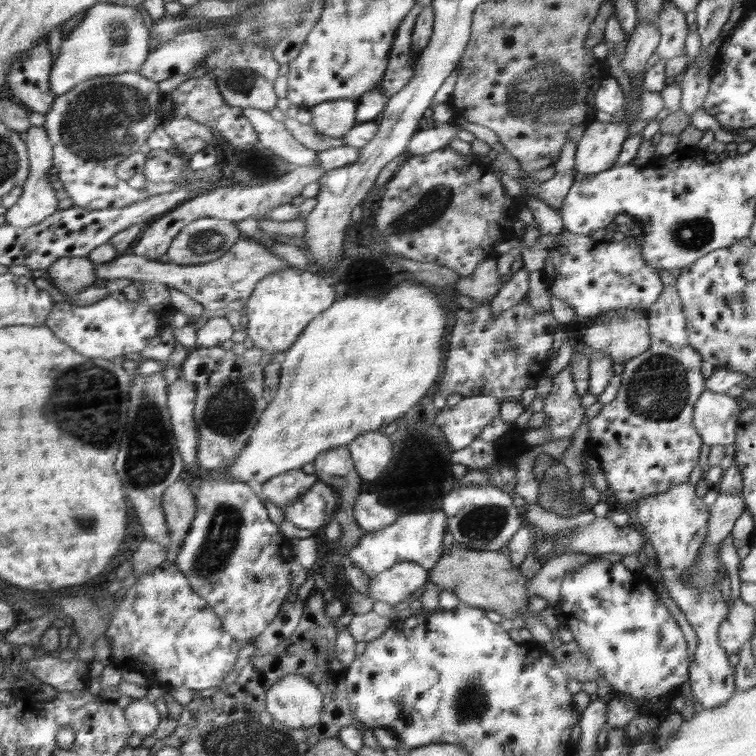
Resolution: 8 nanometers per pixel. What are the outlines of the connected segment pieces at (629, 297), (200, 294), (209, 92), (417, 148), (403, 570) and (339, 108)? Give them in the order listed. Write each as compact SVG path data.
M562 230L558 235L558 240L554 243L553 246L548 247L548 255L546 255L546 259L544 259L544 266L541 268L542 270L542 282L544 282L544 286L546 286L546 292L550 294L550 296L556 296L556 298L560 298L569 306L575 309L575 314L577 315L574 318L573 327L579 327L580 321L585 317L592 317L597 315L600 312L605 312L608 310L614 309L622 309L626 310L629 308L632 309L648 309L652 307L656 300L658 300L658 296L663 291L662 280L660 280L659 273L656 270L652 270L648 264L644 264L644 258L642 258L642 248L640 245L636 244L636 240L634 237L626 238L624 242L596 242L592 236L582 236L582 234L574 234L568 230Z
M243 237L218 260L206 262L206 264L181 265L174 262L163 263L160 260L148 260L138 254L121 254L116 260L102 263L96 266L101 283L106 280L118 280L118 278L129 278L134 281L148 283L165 283L182 290L192 297L205 310L223 309L234 300L242 300L244 305L248 303L248 297L252 294L256 284L262 278L284 269L293 268L282 258L274 256L264 245L257 244L249 237Z
M215 72L184 81L169 96L174 102L175 110L173 111L173 115L175 118L192 118L192 120L200 124L214 128L234 148L248 150L252 148L252 145L259 142L258 133L254 129L254 126L252 126L252 122L243 113L243 109L238 106L232 107L223 99L223 94L219 92L219 85L216 84Z
M455 123L436 127L424 125L415 132L407 150L410 155L414 156L430 154L430 152L448 145L450 140L456 136L458 129L459 127Z
M404 561L370 578L370 598L397 605L428 582L428 570L418 562Z
M344 98L330 100L316 107L310 108L312 122L315 130L330 136L330 138L343 138L357 123L357 101Z

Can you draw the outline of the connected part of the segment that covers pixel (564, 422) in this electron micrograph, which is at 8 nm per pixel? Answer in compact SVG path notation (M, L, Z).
M570 364L558 375L554 376L552 390L544 398L546 421L542 430L550 434L549 442L555 440L570 440L584 422L586 408L580 404L580 396L576 396L575 380L569 370Z

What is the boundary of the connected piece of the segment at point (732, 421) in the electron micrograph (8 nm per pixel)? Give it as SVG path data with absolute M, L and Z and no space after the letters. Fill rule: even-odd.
M708 390L704 392L700 404L695 406L695 428L704 432L704 444L733 446L742 411L738 397Z

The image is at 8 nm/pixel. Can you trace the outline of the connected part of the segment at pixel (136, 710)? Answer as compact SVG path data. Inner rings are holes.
M146 698L134 699L125 712L127 720L141 739L154 736L163 718L155 704L148 702Z

